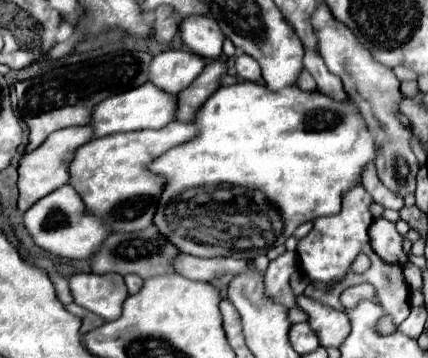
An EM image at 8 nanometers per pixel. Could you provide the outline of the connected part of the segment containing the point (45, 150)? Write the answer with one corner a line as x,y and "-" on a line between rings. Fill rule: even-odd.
86,126
56,130
34,152
24,154
20,158
18,162
18,210
20,212
26,212
34,202
38,202
46,194
54,192
56,188
68,182
68,164
72,160
72,152
88,140
92,140
92,132
88,132

